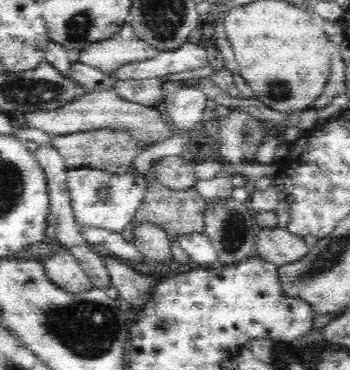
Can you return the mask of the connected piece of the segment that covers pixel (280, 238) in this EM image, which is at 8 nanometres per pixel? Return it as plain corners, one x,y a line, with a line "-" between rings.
258,229
253,255
272,263
279,270
300,262
310,250
303,239
293,237
286,229

